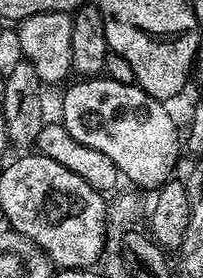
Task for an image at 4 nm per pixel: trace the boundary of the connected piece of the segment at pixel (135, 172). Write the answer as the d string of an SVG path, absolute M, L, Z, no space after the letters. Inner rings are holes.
M108 77L84 78L65 93L61 105L61 124L77 142L108 156L126 180L129 178L141 187L154 190L170 180L179 157L179 131L164 105L160 98L148 95L136 84L119 83Z

